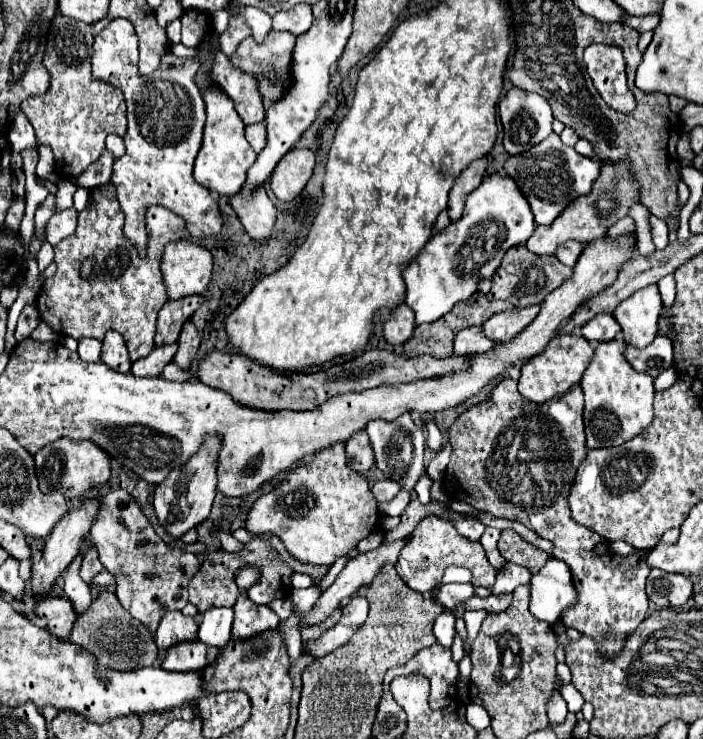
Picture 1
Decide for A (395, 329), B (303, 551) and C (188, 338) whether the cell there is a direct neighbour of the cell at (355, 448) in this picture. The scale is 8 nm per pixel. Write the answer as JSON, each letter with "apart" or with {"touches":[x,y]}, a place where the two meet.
{"A":"apart","B":{"touches":[348,464]},"C":"apart"}

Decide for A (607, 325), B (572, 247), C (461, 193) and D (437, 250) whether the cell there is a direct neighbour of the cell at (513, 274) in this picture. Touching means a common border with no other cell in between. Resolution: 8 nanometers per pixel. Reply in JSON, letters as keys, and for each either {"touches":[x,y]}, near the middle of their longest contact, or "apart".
{"A":"apart","B":{"touches":[562,262]},"C":"apart","D":{"touches":[504,255]}}

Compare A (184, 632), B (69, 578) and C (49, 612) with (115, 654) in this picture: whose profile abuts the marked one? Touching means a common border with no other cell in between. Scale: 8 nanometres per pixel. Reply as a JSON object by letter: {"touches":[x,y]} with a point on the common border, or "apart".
{"A":{"touches":[156,644]},"B":{"touches":[87,609]},"C":{"touches":[72,628]}}

